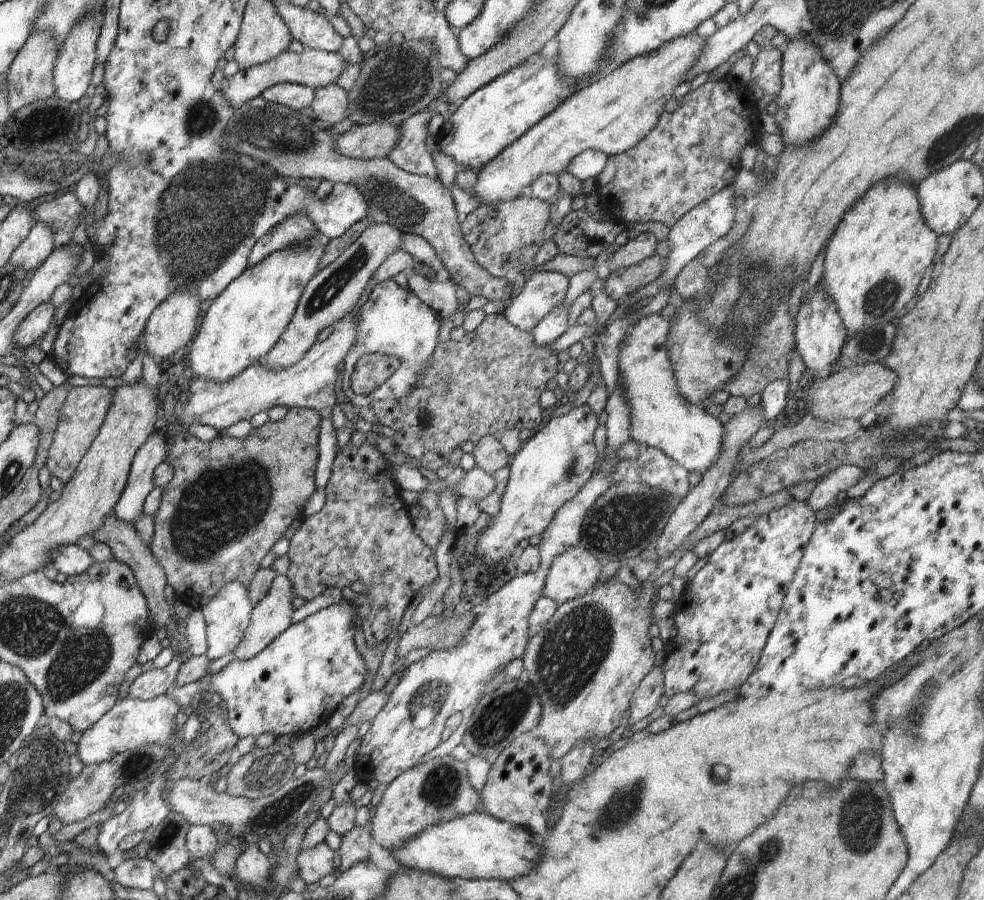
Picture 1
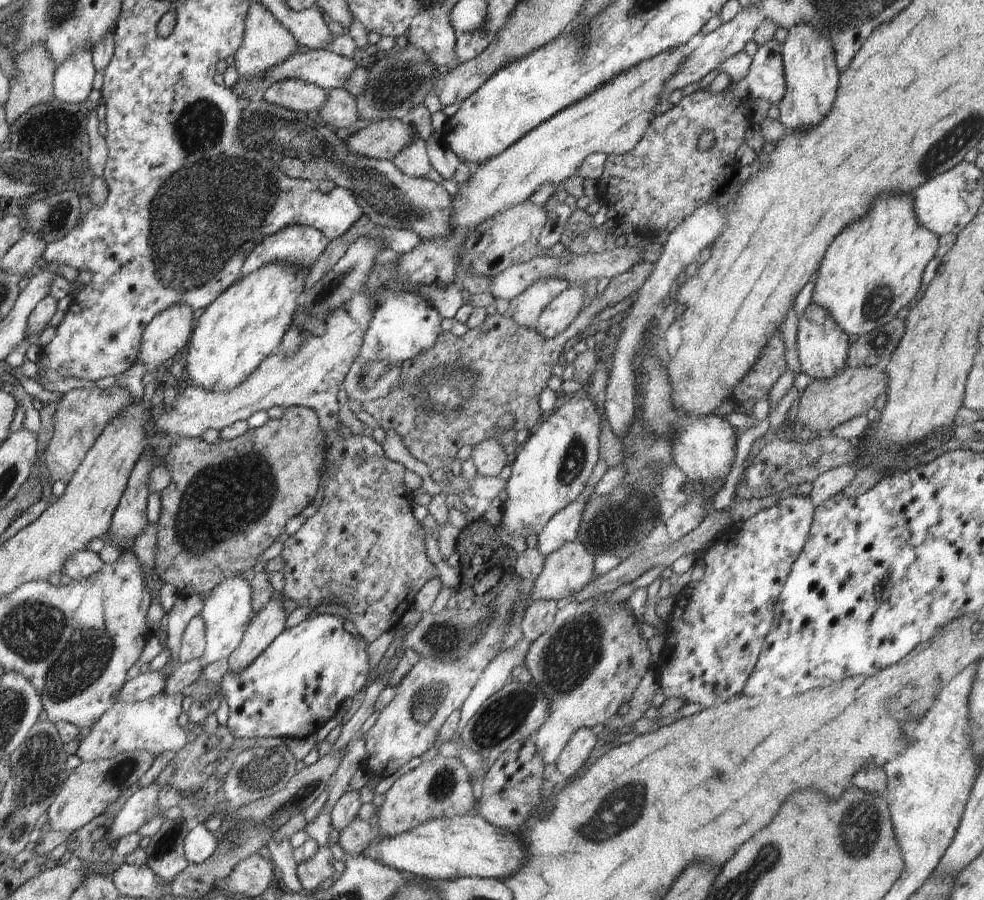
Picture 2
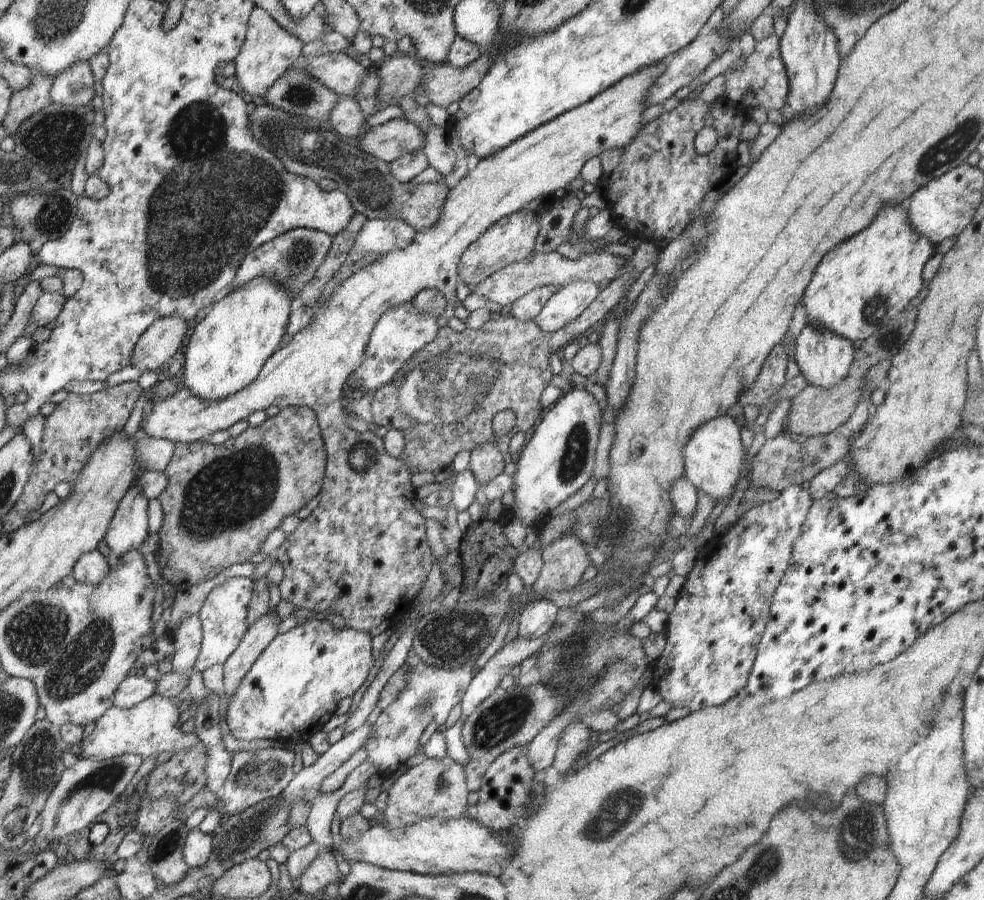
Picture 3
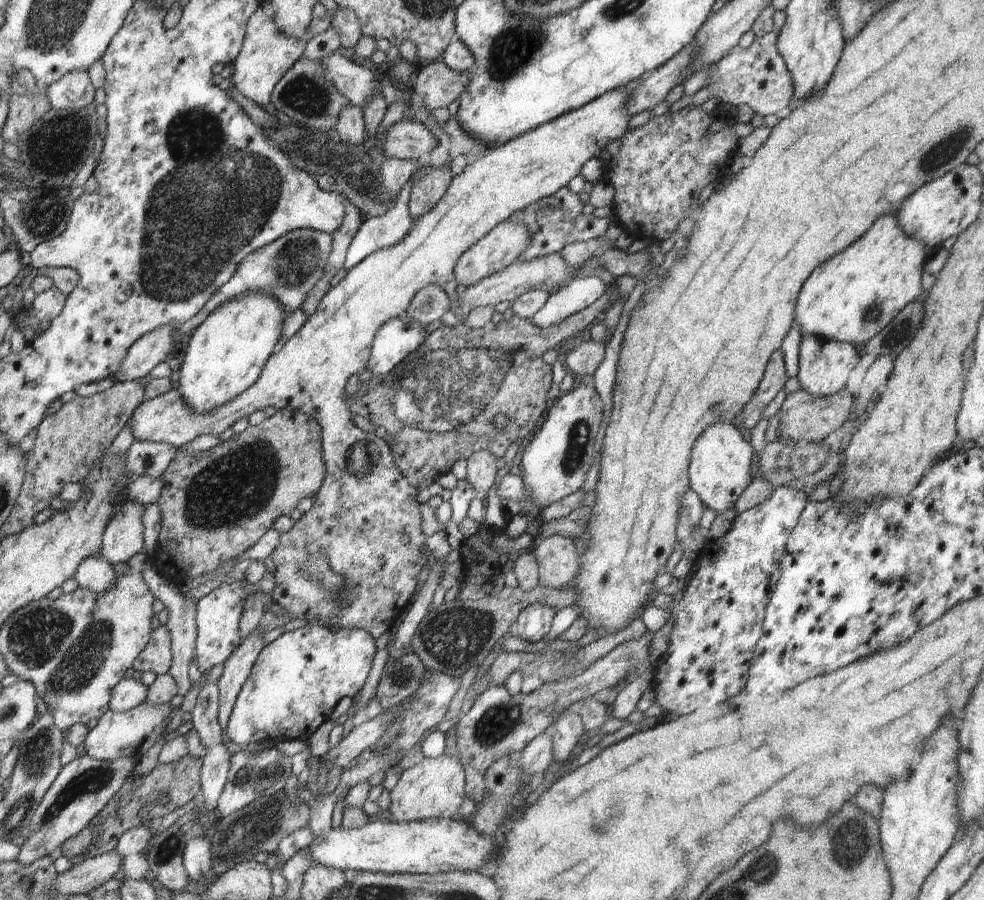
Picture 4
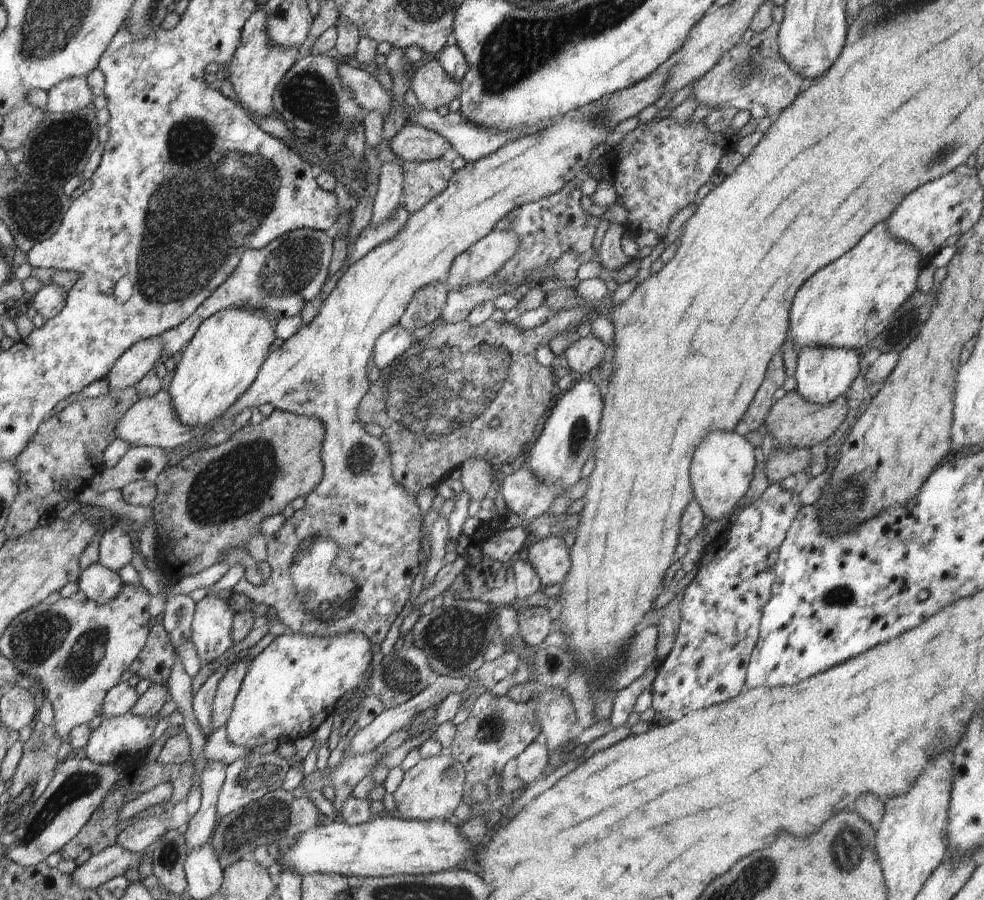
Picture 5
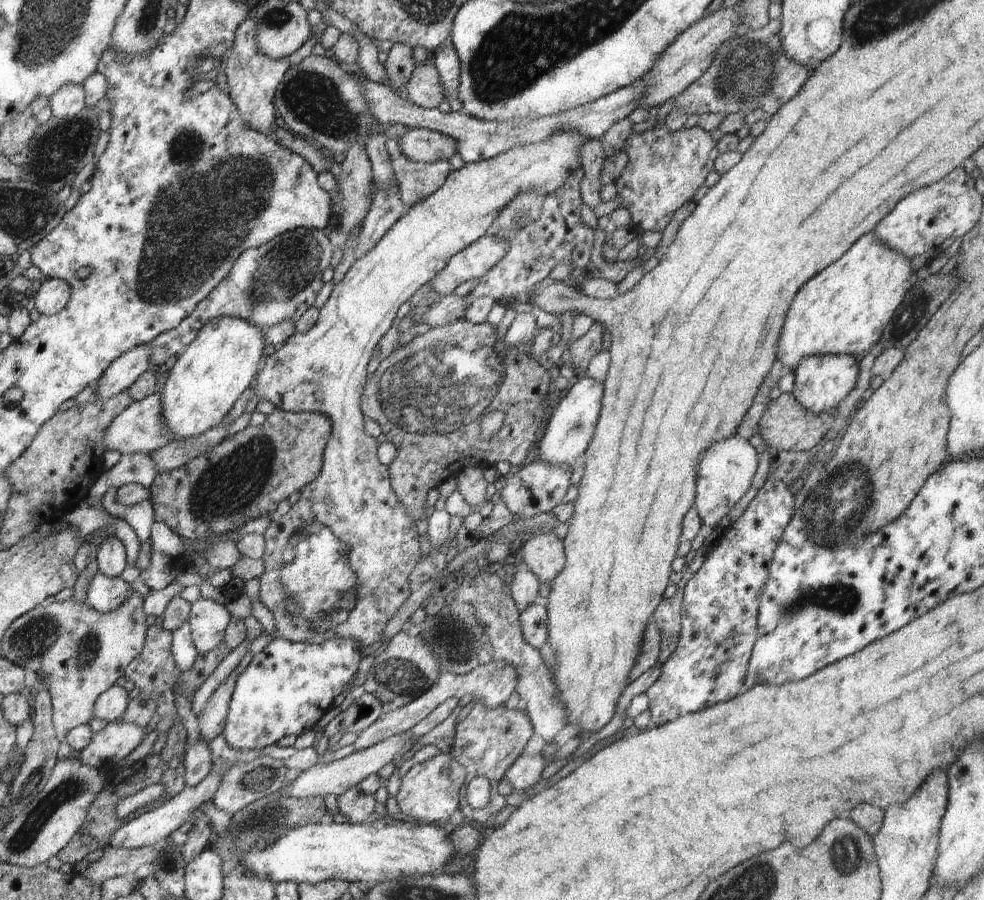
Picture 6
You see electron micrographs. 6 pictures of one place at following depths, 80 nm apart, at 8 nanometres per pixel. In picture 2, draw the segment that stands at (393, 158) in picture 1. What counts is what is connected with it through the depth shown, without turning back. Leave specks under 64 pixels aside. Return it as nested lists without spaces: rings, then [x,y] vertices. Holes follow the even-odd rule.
[[[418,133],[392,162],[406,176],[414,178],[426,177],[433,170],[426,152],[425,141]]]

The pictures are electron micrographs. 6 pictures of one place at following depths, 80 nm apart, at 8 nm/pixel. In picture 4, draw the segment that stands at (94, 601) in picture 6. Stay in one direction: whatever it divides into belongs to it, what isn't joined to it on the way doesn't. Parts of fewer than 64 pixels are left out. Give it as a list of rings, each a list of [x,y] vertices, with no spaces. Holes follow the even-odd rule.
[[[90,556],[78,566],[74,579],[78,583],[78,587],[98,593],[116,585],[116,576],[111,564],[102,558],[96,559],[94,556]]]

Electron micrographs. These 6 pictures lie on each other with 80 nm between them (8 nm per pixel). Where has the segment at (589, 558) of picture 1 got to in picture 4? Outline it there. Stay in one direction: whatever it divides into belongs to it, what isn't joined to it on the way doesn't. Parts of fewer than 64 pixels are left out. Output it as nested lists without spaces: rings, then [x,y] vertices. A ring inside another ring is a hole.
[[[553,535],[543,538],[540,545],[532,545],[530,550],[538,562],[539,585],[552,589],[570,586],[580,568],[580,553],[572,539]]]

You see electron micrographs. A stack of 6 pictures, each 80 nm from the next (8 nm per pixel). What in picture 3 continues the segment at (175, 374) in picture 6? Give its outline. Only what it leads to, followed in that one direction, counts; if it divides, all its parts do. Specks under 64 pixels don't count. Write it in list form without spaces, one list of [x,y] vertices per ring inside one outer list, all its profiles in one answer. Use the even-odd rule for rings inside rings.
[[[258,276],[228,292],[209,308],[204,320],[191,324],[185,343],[184,383],[192,395],[206,402],[224,400],[252,384],[268,358],[280,348],[294,300],[280,284]]]

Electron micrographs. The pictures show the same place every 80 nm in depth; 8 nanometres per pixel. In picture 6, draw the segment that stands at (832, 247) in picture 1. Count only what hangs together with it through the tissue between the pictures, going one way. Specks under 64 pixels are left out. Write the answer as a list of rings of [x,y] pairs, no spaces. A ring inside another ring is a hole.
[[[874,232],[862,236],[850,252],[846,252],[838,262],[834,262],[822,272],[817,273],[808,280],[796,294],[786,319],[784,330],[780,334],[778,344],[778,364],[785,372],[794,372],[806,356],[836,356],[836,354],[848,354],[852,358],[859,359],[869,353],[880,340],[883,330],[895,316],[896,310],[902,304],[904,296],[914,284],[915,274],[912,272],[912,264],[908,258],[898,254],[896,250],[888,248],[884,242],[880,242]]]

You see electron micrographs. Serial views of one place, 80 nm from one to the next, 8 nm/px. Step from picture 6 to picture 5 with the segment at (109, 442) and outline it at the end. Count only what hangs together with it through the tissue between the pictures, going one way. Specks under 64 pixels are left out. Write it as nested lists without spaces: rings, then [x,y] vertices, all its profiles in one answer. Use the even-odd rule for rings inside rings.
[[[602,97],[599,101],[567,112],[536,134],[507,142],[491,155],[476,162],[467,162],[463,168],[454,171],[445,191],[412,213],[391,241],[373,248],[345,270],[336,287],[321,302],[316,318],[302,325],[294,336],[267,356],[251,387],[220,417],[198,427],[183,425],[169,392],[160,391],[136,401],[117,424],[117,438],[122,438],[130,446],[152,446],[172,451],[176,446],[188,445],[194,437],[214,432],[212,425],[222,421],[224,416],[234,418],[246,409],[258,410],[262,405],[272,405],[275,409],[306,415],[322,422],[325,428],[321,448],[322,480],[310,494],[306,494],[304,508],[284,521],[284,526],[272,536],[273,540],[266,540],[266,563],[272,572],[259,586],[264,598],[262,604],[276,610],[276,618],[288,628],[288,633],[320,637],[329,633],[361,632],[372,644],[381,644],[402,612],[410,596],[410,586],[420,570],[418,552],[421,548],[422,517],[417,496],[406,490],[392,474],[385,440],[367,433],[362,424],[364,421],[357,415],[359,402],[370,385],[367,376],[375,342],[385,330],[399,323],[419,288],[434,281],[444,285],[453,260],[492,229],[502,225],[511,210],[560,192],[567,182],[582,172],[592,149],[596,145],[607,145],[614,130],[600,120],[607,98]]]

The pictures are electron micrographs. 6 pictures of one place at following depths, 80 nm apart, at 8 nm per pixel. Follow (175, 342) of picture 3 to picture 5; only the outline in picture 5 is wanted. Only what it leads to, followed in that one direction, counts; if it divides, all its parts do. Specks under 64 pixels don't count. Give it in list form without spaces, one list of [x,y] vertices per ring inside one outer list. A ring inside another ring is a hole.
[[[161,335],[135,342],[116,362],[105,378],[112,389],[134,387],[163,360]]]

